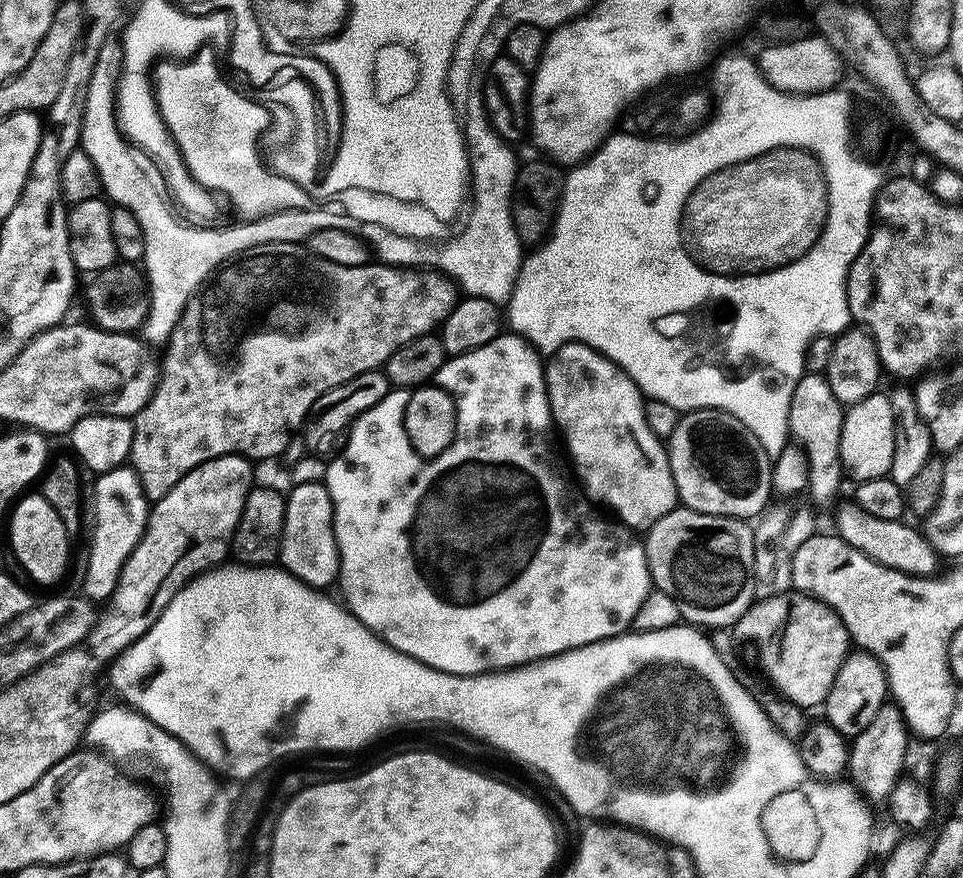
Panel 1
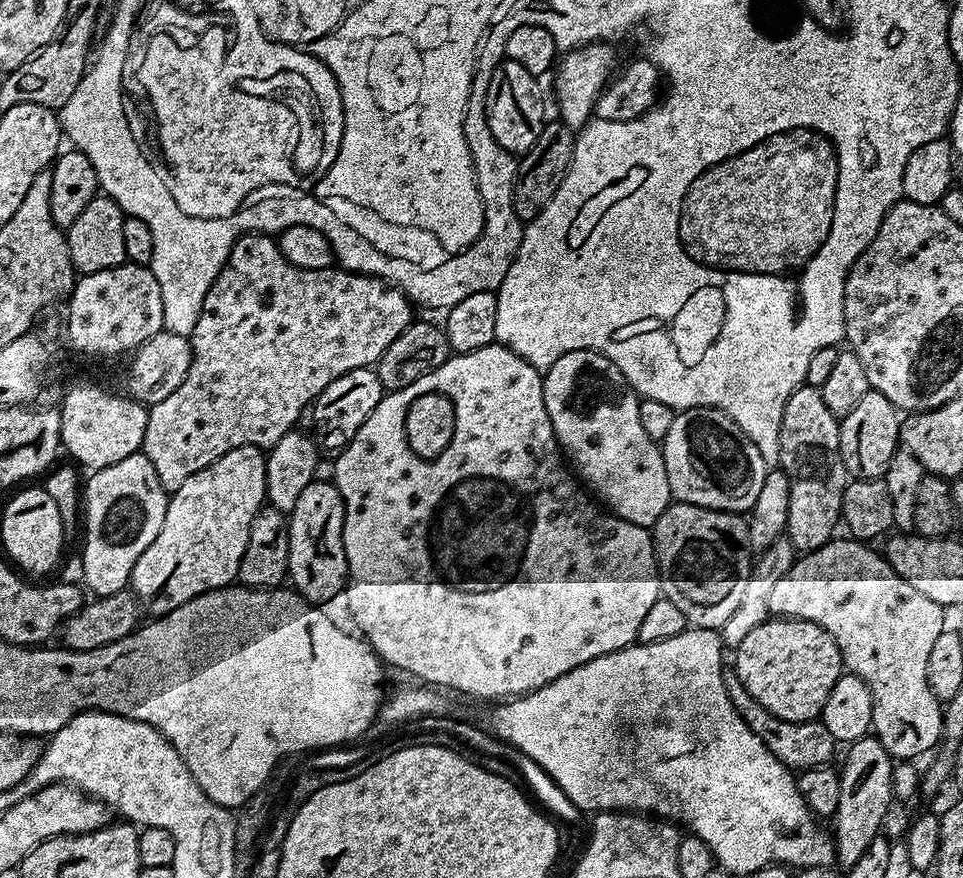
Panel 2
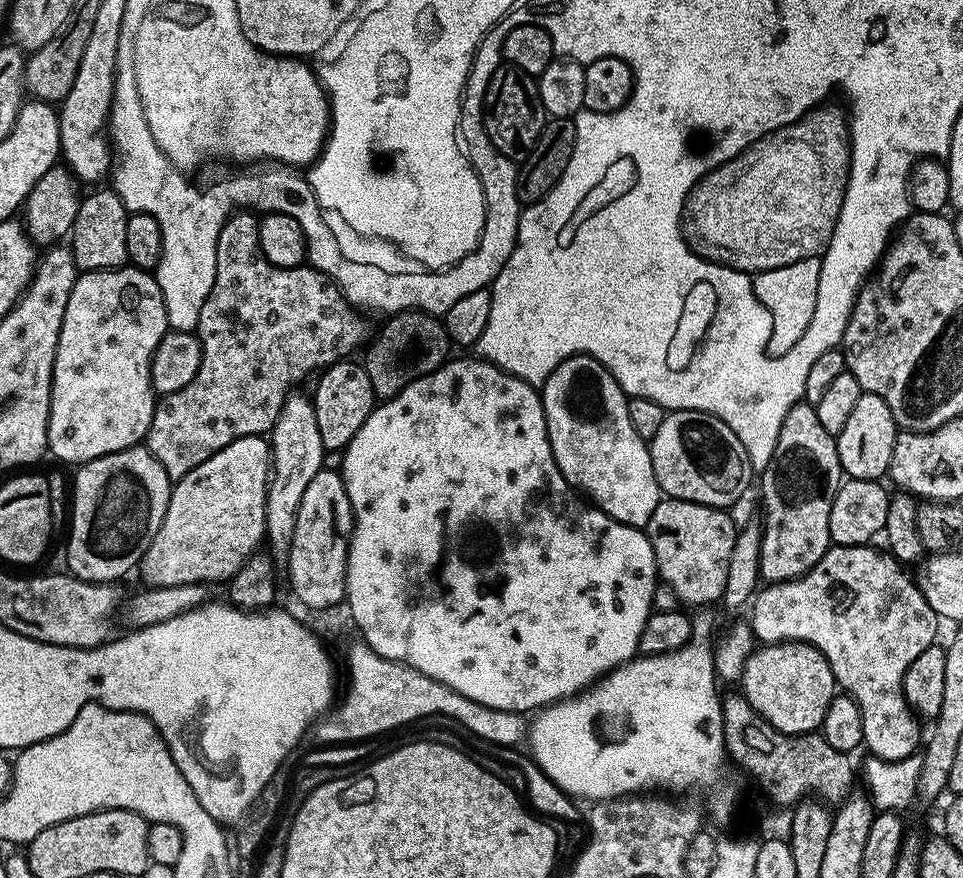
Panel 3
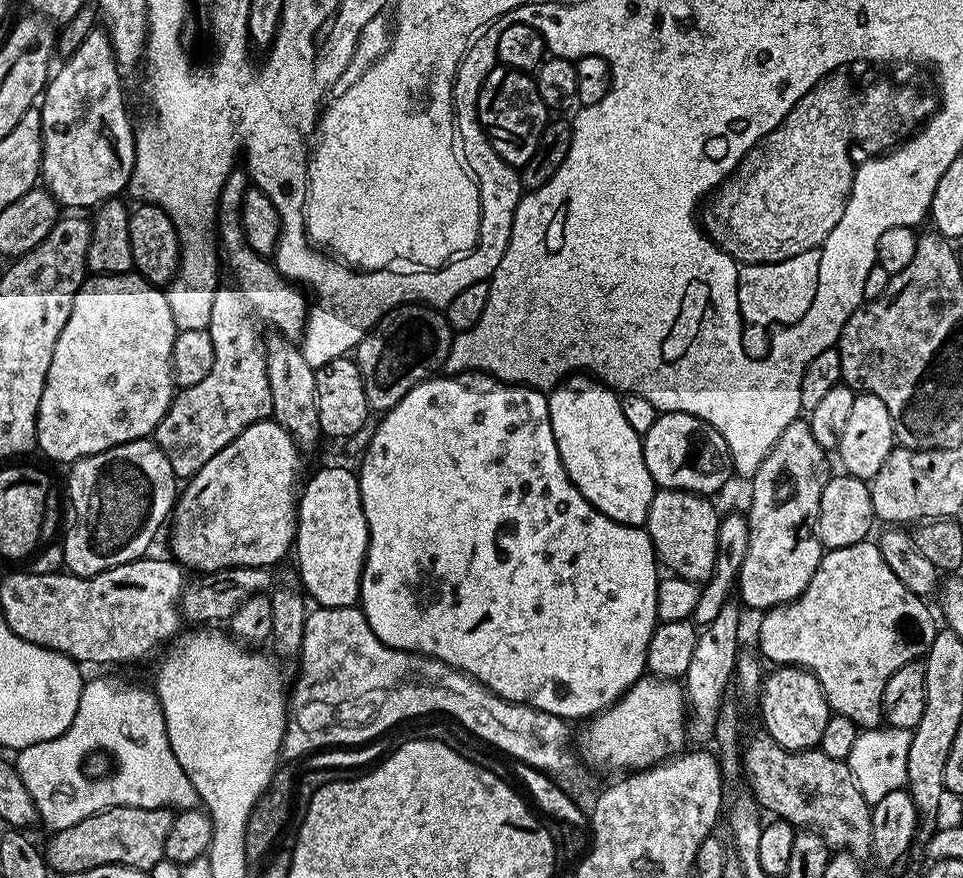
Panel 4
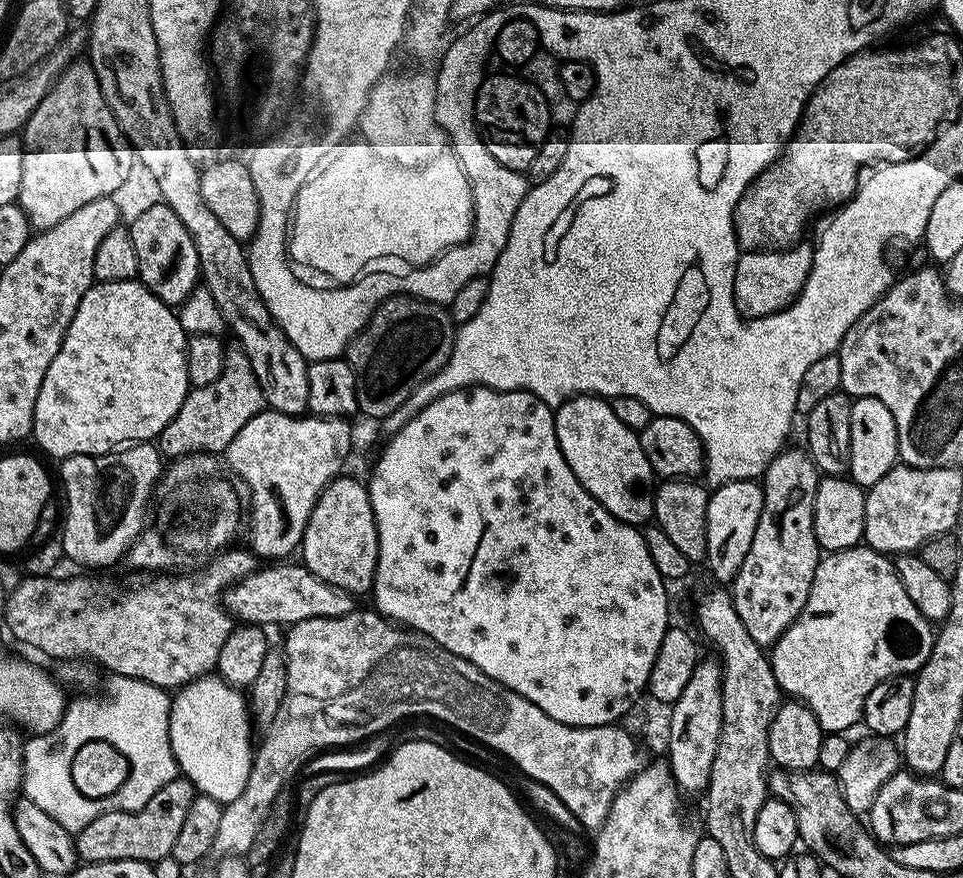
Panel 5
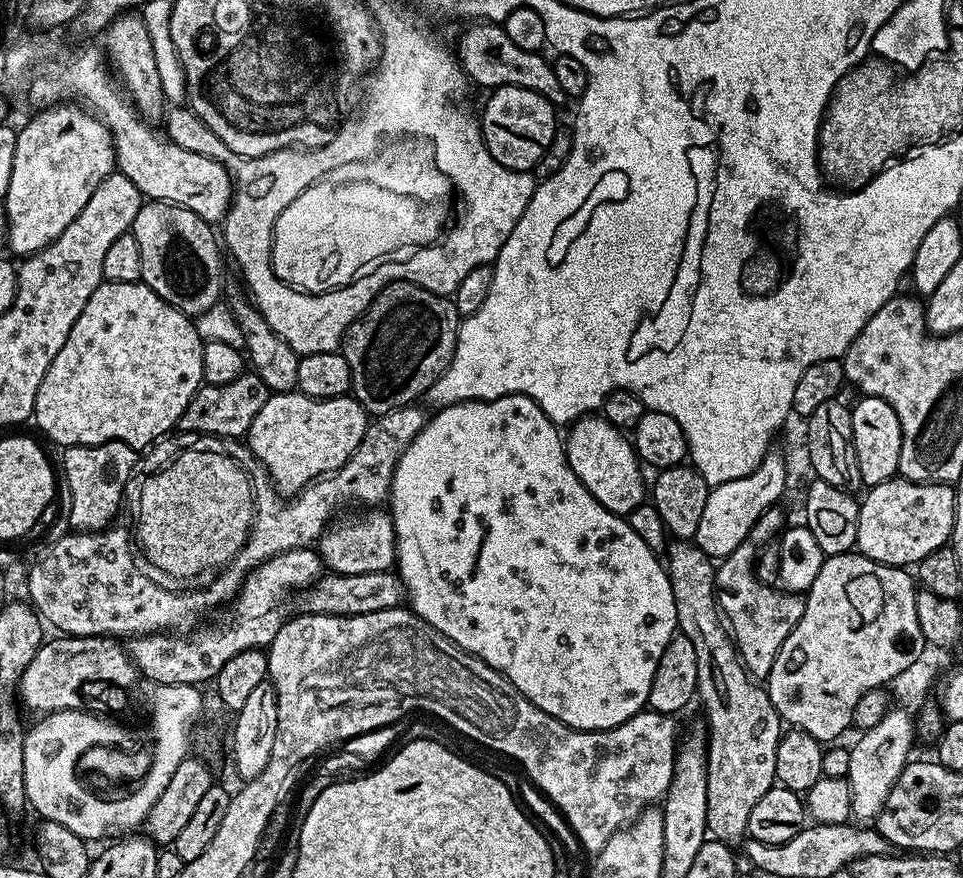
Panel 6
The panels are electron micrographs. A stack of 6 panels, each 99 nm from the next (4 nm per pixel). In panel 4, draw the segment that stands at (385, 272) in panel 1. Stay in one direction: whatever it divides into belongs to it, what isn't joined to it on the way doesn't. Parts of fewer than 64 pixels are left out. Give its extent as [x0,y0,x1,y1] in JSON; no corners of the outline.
[154,166,309,478]

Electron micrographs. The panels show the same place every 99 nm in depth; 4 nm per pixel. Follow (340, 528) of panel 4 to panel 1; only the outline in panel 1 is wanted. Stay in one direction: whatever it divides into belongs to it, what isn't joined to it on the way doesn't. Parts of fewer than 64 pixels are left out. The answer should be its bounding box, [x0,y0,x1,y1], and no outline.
[279,483,340,590]

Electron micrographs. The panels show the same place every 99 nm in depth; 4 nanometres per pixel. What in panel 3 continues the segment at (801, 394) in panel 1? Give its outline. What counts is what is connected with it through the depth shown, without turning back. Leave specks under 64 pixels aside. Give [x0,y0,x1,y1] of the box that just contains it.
[758,405,841,581]

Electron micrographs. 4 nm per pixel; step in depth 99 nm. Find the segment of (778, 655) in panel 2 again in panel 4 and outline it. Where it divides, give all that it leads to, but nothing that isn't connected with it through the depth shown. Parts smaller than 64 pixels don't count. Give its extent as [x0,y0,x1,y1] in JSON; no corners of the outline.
[758,666,830,752]

